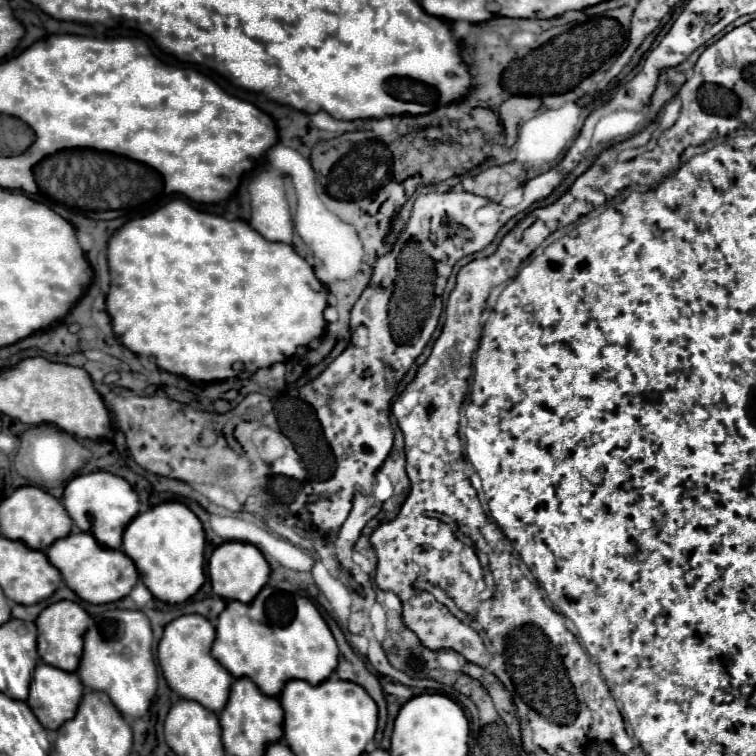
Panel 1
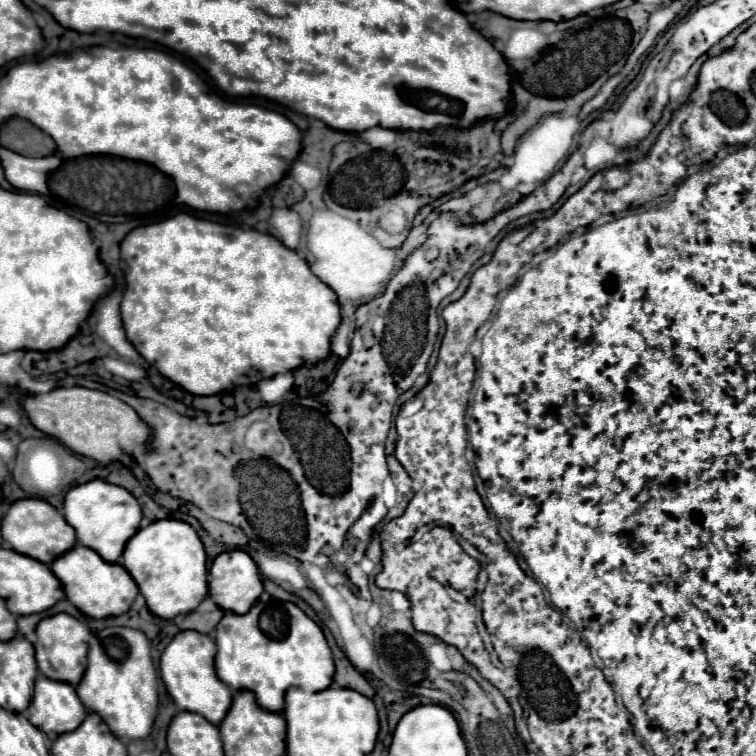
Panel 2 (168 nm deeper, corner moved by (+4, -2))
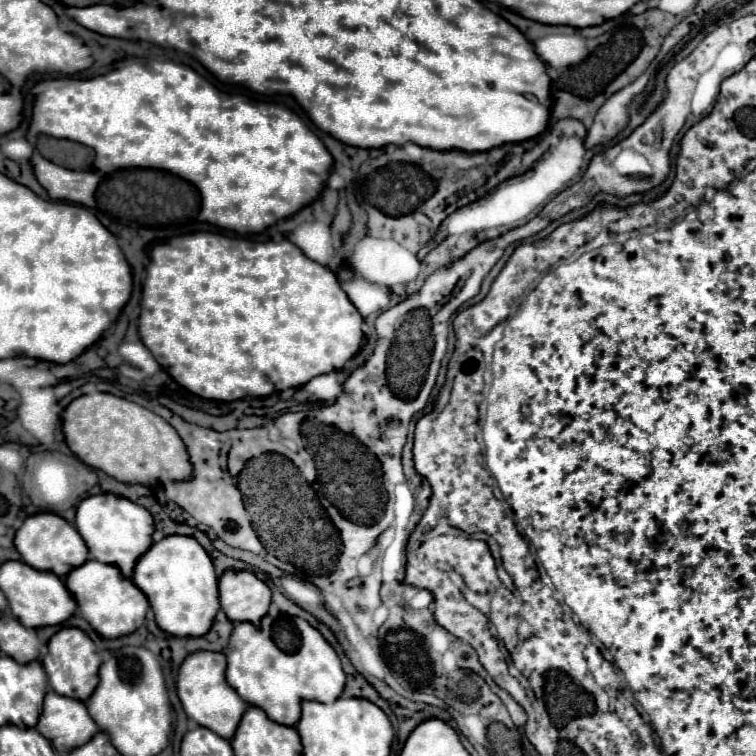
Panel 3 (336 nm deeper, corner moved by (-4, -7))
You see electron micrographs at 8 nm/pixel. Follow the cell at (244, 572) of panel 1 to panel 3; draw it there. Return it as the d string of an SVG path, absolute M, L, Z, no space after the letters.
M227 570L219 578L219 600L231 622L259 624L269 610L271 590L249 570Z

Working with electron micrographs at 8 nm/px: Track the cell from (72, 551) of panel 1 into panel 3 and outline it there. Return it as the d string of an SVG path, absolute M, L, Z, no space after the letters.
M87 560L85 564L81 564L79 568L73 568L73 572L67 574L65 584L73 594L73 598L77 600L81 616L103 638L119 638L119 636L131 634L143 624L145 614L149 610L147 596L129 578L123 578L121 572L111 564Z

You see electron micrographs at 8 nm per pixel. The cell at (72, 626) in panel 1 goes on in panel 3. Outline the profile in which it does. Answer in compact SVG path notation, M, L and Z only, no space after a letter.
M61 628L49 640L49 654L43 658L43 668L49 678L49 686L61 696L77 696L77 700L87 700L97 686L97 670L101 666L101 656L93 640L79 628Z

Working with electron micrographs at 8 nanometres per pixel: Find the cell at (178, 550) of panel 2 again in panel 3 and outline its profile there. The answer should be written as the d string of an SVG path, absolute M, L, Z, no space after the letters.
M165 536L137 560L133 582L149 596L157 626L173 636L203 636L219 610L217 574L205 548L191 536Z

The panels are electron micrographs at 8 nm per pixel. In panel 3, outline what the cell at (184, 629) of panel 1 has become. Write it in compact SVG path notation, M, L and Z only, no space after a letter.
M199 650L189 654L177 676L177 694L183 704L183 710L191 720L197 724L213 730L221 738L229 740L247 708L247 704L233 692L233 688L225 682L225 656L221 652L209 652L209 650Z

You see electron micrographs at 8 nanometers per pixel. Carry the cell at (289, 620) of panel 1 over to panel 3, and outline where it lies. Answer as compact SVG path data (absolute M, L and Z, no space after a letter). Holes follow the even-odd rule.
M265 616L261 626L251 622L237 622L227 648L227 680L233 690L247 702L257 704L277 724L295 726L303 700L333 702L341 696L345 686L345 672L337 652L329 646L323 634L303 618ZM301 640L301 646L297 644ZM279 642L289 642L287 648ZM299 646L299 648L297 648Z

